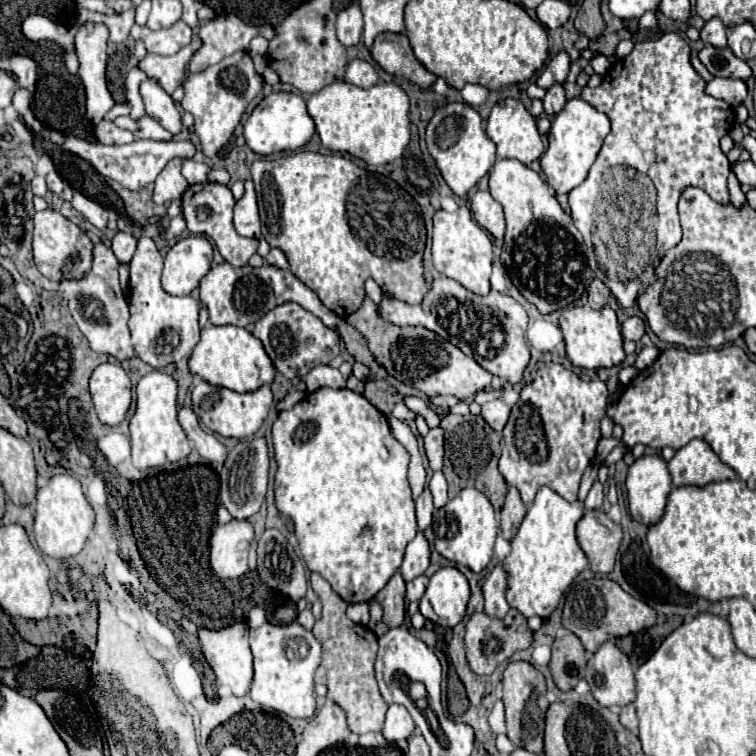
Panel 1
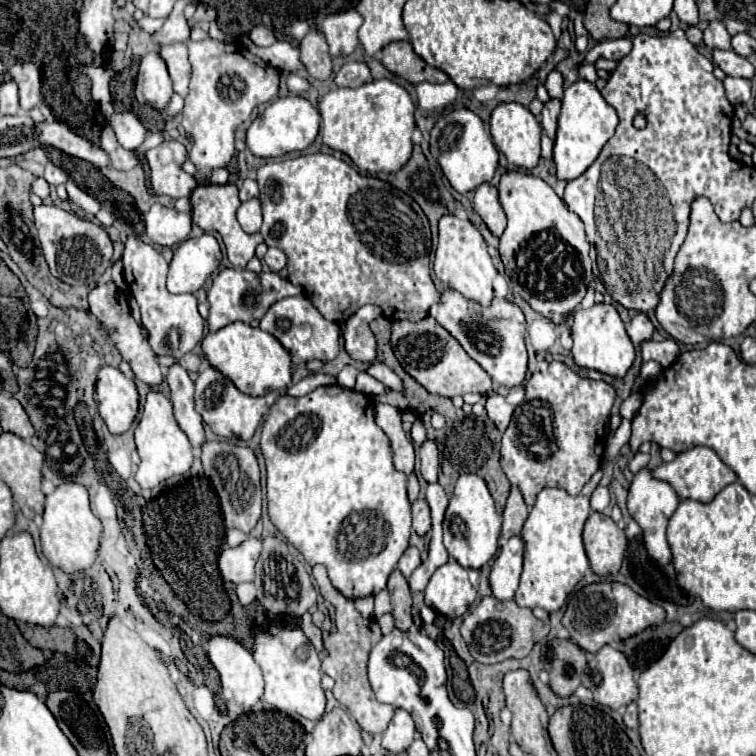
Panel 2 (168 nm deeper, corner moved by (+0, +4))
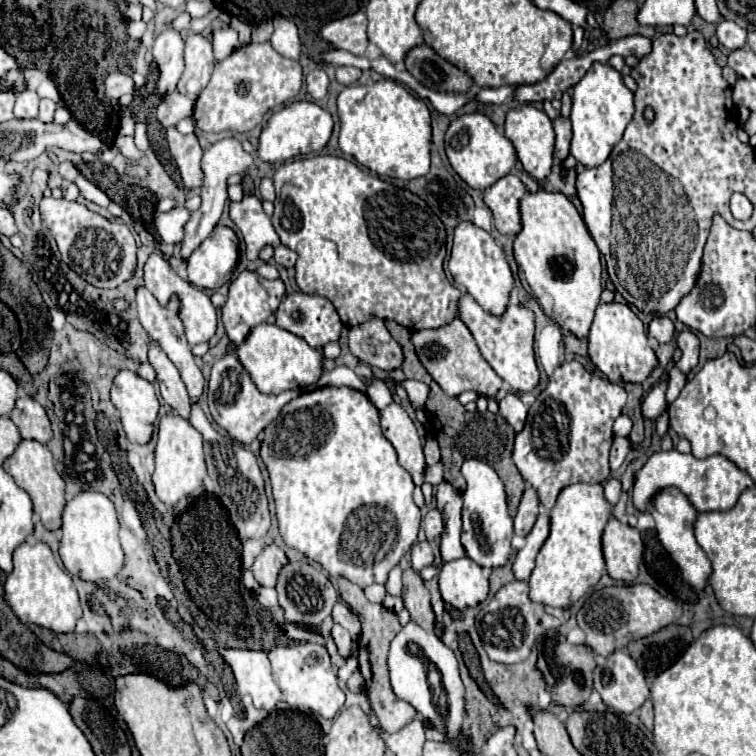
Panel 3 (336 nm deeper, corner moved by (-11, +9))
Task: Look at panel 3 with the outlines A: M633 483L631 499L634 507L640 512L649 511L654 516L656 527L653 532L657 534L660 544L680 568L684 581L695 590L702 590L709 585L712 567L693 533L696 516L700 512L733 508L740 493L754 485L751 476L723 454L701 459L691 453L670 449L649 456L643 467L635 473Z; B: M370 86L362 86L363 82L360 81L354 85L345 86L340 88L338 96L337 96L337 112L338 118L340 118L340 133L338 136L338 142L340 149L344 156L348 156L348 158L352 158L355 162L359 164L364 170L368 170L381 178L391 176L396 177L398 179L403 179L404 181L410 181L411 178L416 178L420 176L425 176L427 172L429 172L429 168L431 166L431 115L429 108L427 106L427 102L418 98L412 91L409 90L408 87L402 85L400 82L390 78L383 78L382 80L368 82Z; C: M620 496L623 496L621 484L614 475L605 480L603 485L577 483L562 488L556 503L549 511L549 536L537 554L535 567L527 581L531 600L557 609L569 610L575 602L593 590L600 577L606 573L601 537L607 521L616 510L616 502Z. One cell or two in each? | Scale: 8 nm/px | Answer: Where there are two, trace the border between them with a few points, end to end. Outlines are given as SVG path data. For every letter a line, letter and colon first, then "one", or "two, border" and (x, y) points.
A: two, border (647, 510), (646, 507), (651, 498), (660, 489), (673, 485), (679, 489), (699, 512)
B: one
C: two, border (603, 485), (603, 497), (612, 511)

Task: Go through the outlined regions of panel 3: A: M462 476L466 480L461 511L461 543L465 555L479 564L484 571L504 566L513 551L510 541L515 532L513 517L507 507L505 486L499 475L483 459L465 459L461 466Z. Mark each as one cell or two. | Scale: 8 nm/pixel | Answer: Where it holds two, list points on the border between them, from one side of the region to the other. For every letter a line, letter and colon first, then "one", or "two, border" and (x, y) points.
A: one

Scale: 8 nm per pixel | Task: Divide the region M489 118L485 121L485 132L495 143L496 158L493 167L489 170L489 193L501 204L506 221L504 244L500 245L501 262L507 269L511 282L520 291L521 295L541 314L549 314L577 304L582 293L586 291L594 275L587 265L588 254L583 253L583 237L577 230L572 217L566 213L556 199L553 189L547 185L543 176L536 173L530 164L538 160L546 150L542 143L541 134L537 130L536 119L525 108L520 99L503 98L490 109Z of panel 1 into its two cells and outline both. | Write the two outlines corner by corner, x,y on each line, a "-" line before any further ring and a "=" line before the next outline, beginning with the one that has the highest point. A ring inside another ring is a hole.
499,99
490,109
488,116
489,118
485,121
485,132
489,139
495,143
497,159
517,159
517,161
530,166
546,150
546,146
541,141
541,134
537,130
537,118
531,115
531,112
525,108
520,99
=
497,159
489,175
489,193
501,204
506,221
504,244
500,245
501,262
507,269
511,282
521,295
541,314
549,314
577,304
582,293
586,291
594,275
587,265
588,254
583,253
583,237
577,230
572,217
566,213
556,199
553,189
547,185
543,176
536,173
531,166
517,161
517,159

